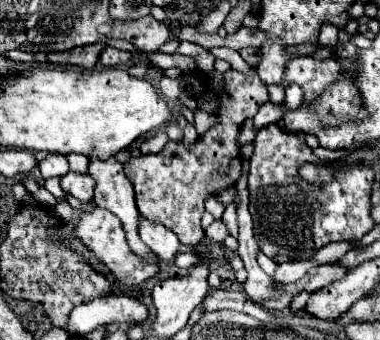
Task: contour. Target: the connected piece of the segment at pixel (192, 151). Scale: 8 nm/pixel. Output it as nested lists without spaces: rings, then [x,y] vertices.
[[[250,69],[250,73],[226,71],[224,85],[216,93],[218,109],[214,111],[216,125],[200,135],[194,145],[184,147],[184,143],[168,141],[166,147],[156,155],[140,155],[132,157],[124,163],[124,173],[132,181],[136,191],[136,205],[142,217],[152,223],[160,223],[174,231],[182,245],[196,247],[204,239],[204,229],[200,225],[204,213],[204,201],[222,189],[234,185],[240,177],[242,155],[238,147],[240,127],[246,119],[258,113],[258,107],[268,101],[268,89],[258,73]]]

